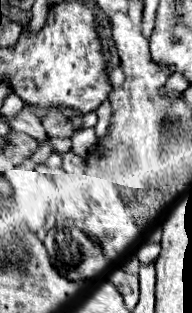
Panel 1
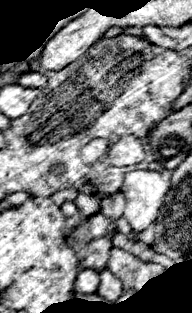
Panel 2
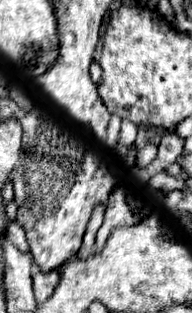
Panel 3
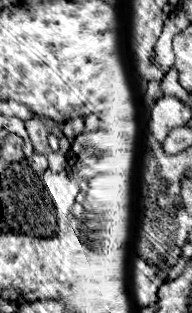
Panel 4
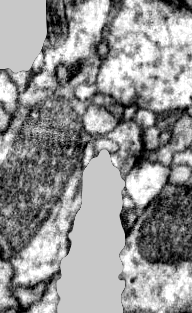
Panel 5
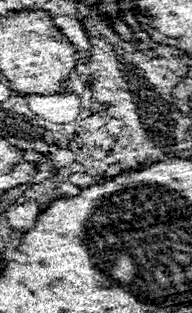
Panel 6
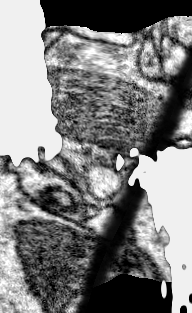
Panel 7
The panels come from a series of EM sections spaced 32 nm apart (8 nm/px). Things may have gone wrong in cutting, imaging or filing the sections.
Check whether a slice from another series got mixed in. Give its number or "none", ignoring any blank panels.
6

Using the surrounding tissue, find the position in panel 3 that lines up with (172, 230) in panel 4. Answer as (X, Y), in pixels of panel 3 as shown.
(26, 184)

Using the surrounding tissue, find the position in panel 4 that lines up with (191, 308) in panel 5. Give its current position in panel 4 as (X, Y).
(15, 284)

